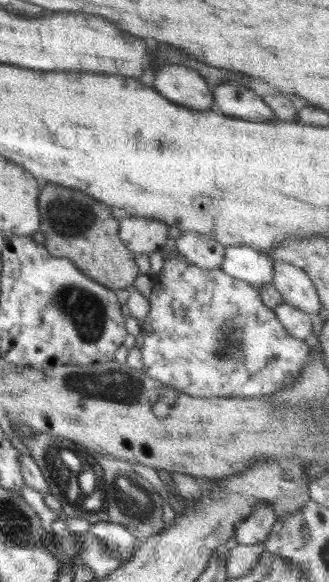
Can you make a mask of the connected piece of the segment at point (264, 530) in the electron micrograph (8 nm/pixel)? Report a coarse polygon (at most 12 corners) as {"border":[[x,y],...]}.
{"border":[[258,503],[237,526],[239,546],[265,542],[279,516]]}

